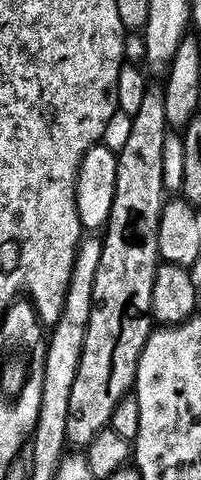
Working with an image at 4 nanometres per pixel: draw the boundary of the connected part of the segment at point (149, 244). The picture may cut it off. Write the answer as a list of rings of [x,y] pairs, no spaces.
[[[150,84],[143,95],[143,103],[140,104],[139,111],[131,116],[128,122],[129,130],[125,133],[125,142],[122,143],[121,149],[116,150],[117,155],[117,170],[115,171],[115,199],[111,203],[111,215],[109,222],[105,224],[103,230],[103,240],[101,243],[101,254],[99,255],[99,271],[95,271],[95,287],[93,288],[93,306],[91,307],[91,317],[87,319],[87,339],[83,339],[83,355],[79,359],[79,371],[75,371],[75,383],[71,386],[71,407],[67,415],[67,435],[66,442],[73,447],[84,447],[91,443],[91,439],[95,439],[95,435],[99,435],[101,429],[106,428],[110,424],[113,412],[116,405],[127,396],[134,388],[137,379],[137,364],[139,363],[139,355],[143,351],[143,347],[147,343],[149,334],[154,328],[155,322],[151,313],[151,287],[155,287],[155,271],[159,264],[157,255],[157,236],[159,235],[159,215],[161,208],[164,207],[167,200],[167,192],[163,183],[163,141],[167,132],[167,124],[164,117],[164,88],[160,84]]]

